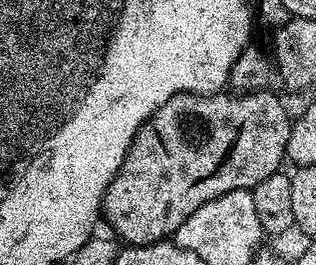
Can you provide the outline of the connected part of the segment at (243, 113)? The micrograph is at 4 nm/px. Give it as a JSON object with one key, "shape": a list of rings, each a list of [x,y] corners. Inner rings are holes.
{"shape":[[[258,89],[248,93],[237,94],[241,96],[225,95],[226,93],[214,93],[212,95],[186,93],[168,99],[150,119],[145,120],[145,124],[137,131],[123,165],[115,173],[111,185],[107,185],[105,196],[101,199],[104,222],[106,219],[109,222],[110,229],[119,238],[125,239],[121,241],[126,244],[138,247],[148,243],[160,243],[172,237],[179,229],[179,225],[183,225],[183,221],[187,221],[187,217],[191,217],[191,213],[195,213],[195,209],[199,209],[201,205],[207,205],[207,201],[215,201],[215,197],[223,197],[223,193],[250,190],[255,185],[259,185],[259,181],[263,181],[263,177],[271,177],[276,171],[282,170],[283,164],[287,159],[285,150],[289,140],[291,115],[285,112],[284,105],[271,92],[272,90],[269,89]]]}

